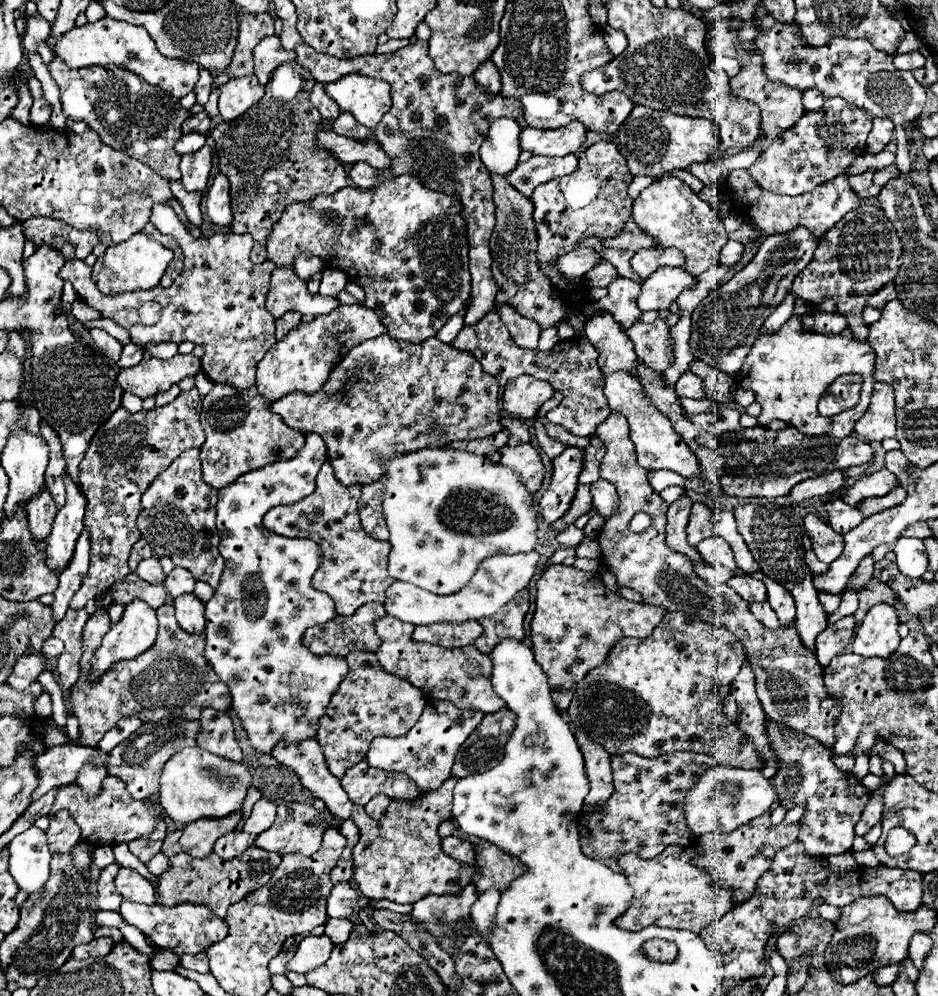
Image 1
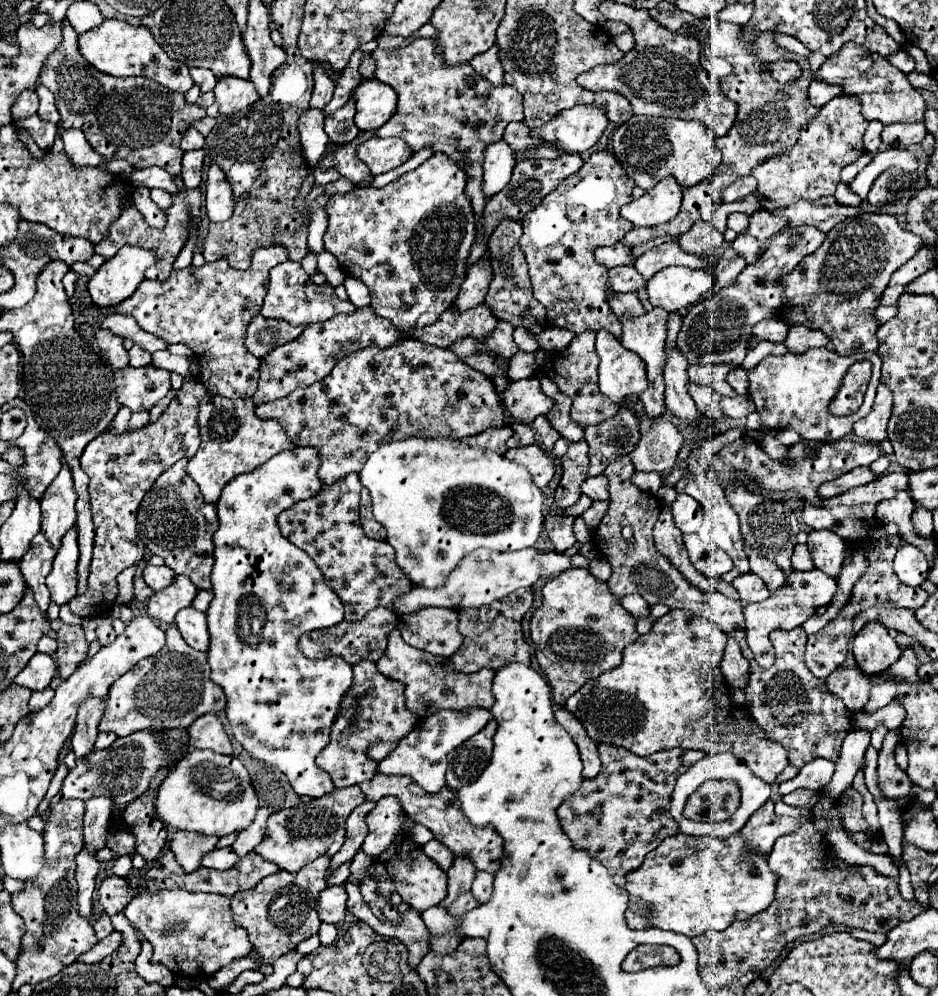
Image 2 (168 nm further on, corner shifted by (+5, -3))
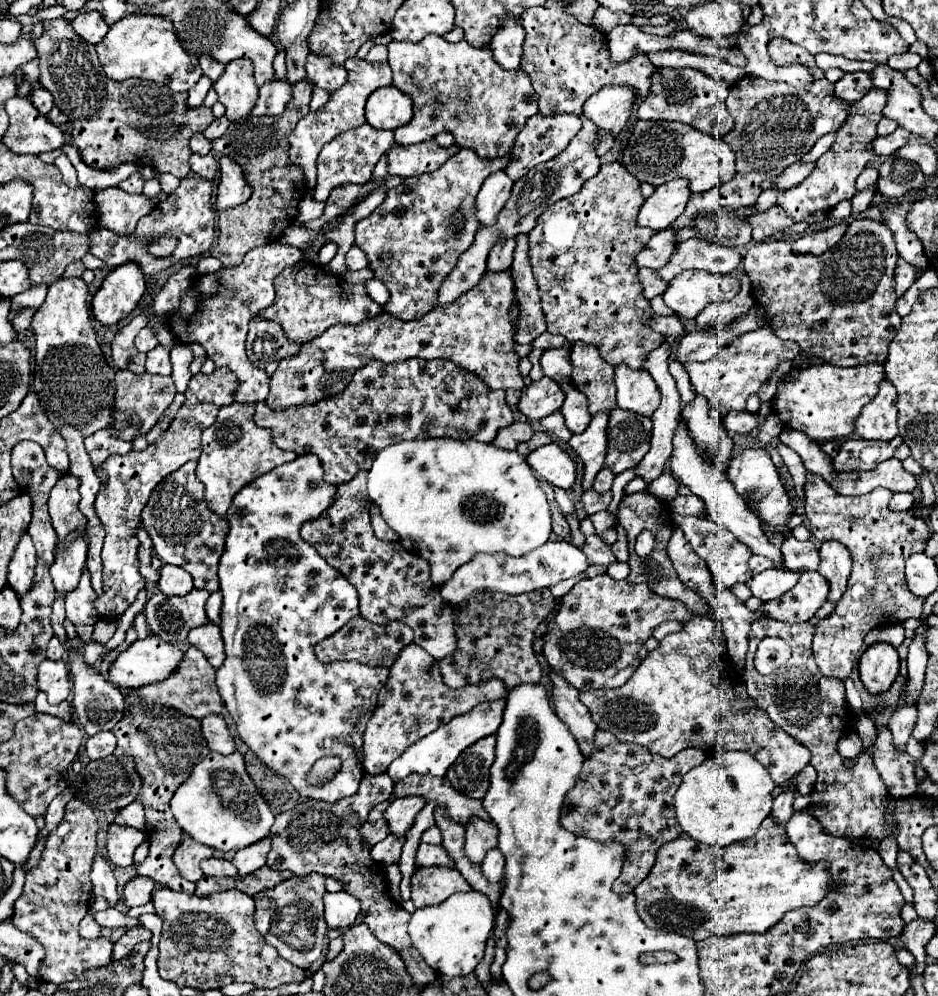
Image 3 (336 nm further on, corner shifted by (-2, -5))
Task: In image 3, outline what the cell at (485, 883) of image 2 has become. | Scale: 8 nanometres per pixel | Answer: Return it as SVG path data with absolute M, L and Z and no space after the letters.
M493 848L493 850L487 852L487 856L481 864L481 870L483 870L483 874L489 882L499 882L501 876L503 876L503 866L505 866L503 852L499 848Z

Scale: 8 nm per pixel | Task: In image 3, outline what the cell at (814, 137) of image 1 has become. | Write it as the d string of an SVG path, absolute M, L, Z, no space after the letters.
M875 88L869 90L861 100L857 100L851 106L851 114L847 122L837 130L837 140L831 146L831 150L817 160L813 174L805 182L801 182L797 188L791 188L779 194L779 206L785 208L787 216L791 216L793 222L803 222L817 210L831 210L841 200L851 200L857 194L855 180L863 172L865 164L873 158L873 152L867 150L867 146L877 136L877 124L883 118L885 104L887 104L887 94Z

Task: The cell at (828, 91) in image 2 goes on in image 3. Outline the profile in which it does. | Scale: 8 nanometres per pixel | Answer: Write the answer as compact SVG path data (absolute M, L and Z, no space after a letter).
M855 72L855 74L845 74L839 82L835 82L835 94L841 100L847 102L857 102L871 90L871 76L865 72Z

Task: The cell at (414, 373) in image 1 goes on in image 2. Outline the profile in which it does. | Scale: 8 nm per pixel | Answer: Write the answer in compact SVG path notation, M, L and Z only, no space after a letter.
M404 340L404 344L396 344L396 348L368 346L352 352L336 364L328 378L318 380L308 388L300 388L286 398L260 404L256 416L262 420L278 420L296 446L316 446L322 456L318 476L328 486L352 472L358 474L364 460L388 440L404 440L408 436L466 438L488 428L504 426L496 388L492 388L492 382L484 374L470 368L448 348L432 348L430 344L420 344L416 340Z

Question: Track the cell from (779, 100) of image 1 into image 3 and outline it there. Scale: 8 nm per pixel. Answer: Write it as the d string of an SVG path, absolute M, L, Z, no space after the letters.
M775 38L771 40L770 52L773 60L779 64L803 64L805 68L809 68L813 76L811 84L807 88L793 88L785 82L767 82L745 75L741 82L731 88L727 108L735 120L735 126L723 140L737 154L737 174L731 182L719 184L709 192L691 194L685 212L671 228L689 226L695 214L721 212L721 208L731 212L755 204L761 194L763 182L775 180L787 166L805 156L813 148L817 138L839 130L839 126L847 120L851 104L835 98L833 84L825 78L823 70L817 68L813 56L807 54L807 50L787 42L785 38Z

